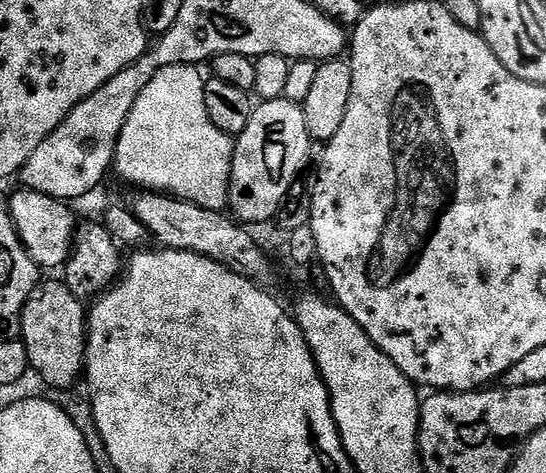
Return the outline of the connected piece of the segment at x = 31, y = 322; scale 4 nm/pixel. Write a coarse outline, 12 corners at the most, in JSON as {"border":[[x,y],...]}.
{"border":[[43,282],[22,311],[33,374],[79,382],[88,311],[65,282]]}

